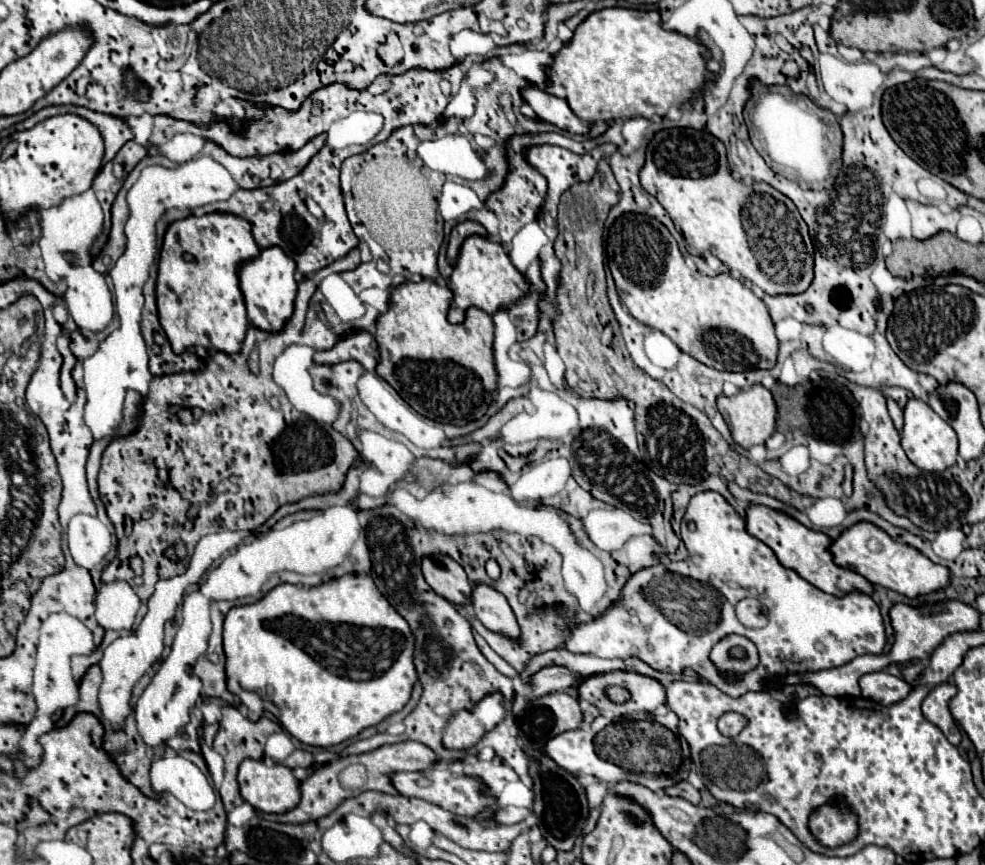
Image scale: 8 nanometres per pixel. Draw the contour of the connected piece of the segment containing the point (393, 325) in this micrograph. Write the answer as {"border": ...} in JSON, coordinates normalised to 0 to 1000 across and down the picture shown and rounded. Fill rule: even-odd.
{"border":[[[413,324],[399,335],[397,356],[383,370],[381,391],[387,409],[383,432],[431,483],[472,492],[494,476],[505,449],[501,370],[496,363],[476,356],[470,375],[458,375],[454,370],[458,349],[458,335],[438,324]]]}

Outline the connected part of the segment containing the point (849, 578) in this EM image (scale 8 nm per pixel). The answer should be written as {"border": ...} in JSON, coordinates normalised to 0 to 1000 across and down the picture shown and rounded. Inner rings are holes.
{"border":[[[760,585],[758,615],[764,617],[766,622],[771,622],[773,627],[777,627],[787,638],[787,643],[791,645],[791,650],[797,657],[807,659],[811,666],[815,666],[819,673],[823,673],[831,682],[846,687],[846,689],[858,689],[862,684],[876,684],[880,689],[886,689],[886,675],[882,671],[878,671],[874,664],[870,664],[866,659],[850,654],[846,650],[846,640],[842,636],[846,624],[840,617],[821,613],[815,606],[811,606],[809,601],[805,601],[803,597],[799,597],[795,592],[787,592],[779,585]]]}

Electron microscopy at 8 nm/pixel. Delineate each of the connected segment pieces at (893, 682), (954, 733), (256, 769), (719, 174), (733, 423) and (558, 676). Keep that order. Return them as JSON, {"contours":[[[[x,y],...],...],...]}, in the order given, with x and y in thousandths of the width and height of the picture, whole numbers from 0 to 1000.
{"contours":[[[[901,777],[876,779],[872,791],[874,791],[874,800],[878,807],[884,807],[898,816],[919,809],[923,805],[923,800],[927,798],[927,793],[923,788],[919,788],[917,784],[905,782]]],[[[953,791],[949,793],[941,807],[937,809],[937,825],[939,830],[949,837],[957,849],[959,853],[968,860],[968,862],[974,862],[976,858],[976,846],[963,823],[963,809],[972,802],[972,795],[968,791]]],[[[247,879],[243,886],[243,909],[247,925],[269,941],[289,941],[297,936],[306,925],[304,902],[297,897],[297,892],[285,883],[271,879]]],[[[683,148],[671,150],[663,157],[657,169],[657,187],[649,199],[651,215],[663,224],[669,236],[677,243],[683,259],[695,273],[702,294],[714,296],[716,291],[728,296],[736,308],[748,312],[752,321],[762,324],[766,331],[777,335],[781,342],[791,340],[813,340],[825,326],[825,280],[819,266],[819,259],[811,250],[807,236],[787,217],[779,213],[769,213],[769,227],[764,215],[756,215],[746,208],[740,199],[736,183],[736,169],[722,155],[702,150],[702,148]]],[[[766,444],[760,451],[752,451],[750,455],[742,458],[742,460],[732,458],[728,462],[728,467],[730,467],[730,476],[734,479],[738,492],[744,502],[746,513],[750,513],[756,520],[760,520],[762,516],[769,516],[769,513],[777,513],[779,506],[787,499],[789,469],[787,469],[787,462],[785,462],[783,453],[773,444]]],[[[557,770],[557,772],[551,772],[549,777],[545,777],[541,784],[539,784],[539,793],[541,793],[541,807],[547,807],[547,805],[553,805],[561,798],[576,798],[582,788],[582,782],[576,772],[570,772],[570,770]]]]}

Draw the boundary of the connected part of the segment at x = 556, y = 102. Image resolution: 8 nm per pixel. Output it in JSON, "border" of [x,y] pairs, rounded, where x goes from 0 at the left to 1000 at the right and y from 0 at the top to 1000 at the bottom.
{"border":[[[537,99],[531,104],[531,113],[535,120],[545,129],[545,134],[553,141],[559,141],[572,150],[578,150],[580,155],[598,155],[600,146],[590,141],[584,129],[578,125],[576,116],[565,113],[553,104],[547,104],[543,99]]]}

